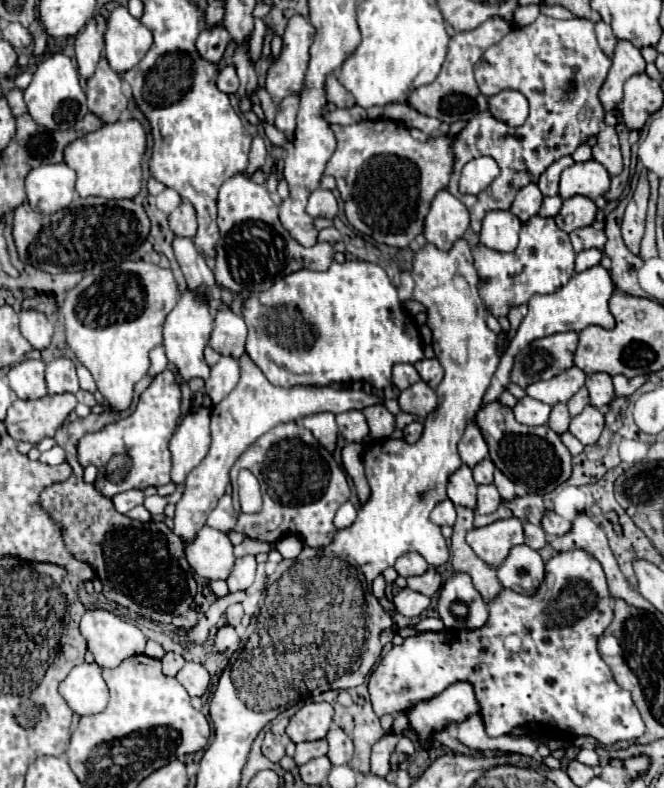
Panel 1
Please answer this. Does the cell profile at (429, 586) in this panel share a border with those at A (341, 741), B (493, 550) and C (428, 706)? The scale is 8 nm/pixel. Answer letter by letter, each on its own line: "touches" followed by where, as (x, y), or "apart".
A: apart
B: apart
C: apart

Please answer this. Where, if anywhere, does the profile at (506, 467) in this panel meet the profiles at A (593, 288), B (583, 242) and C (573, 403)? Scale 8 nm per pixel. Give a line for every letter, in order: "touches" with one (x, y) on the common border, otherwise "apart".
A: touches (489, 403)
B: apart
C: apart

